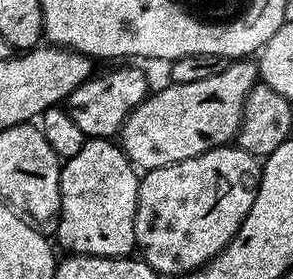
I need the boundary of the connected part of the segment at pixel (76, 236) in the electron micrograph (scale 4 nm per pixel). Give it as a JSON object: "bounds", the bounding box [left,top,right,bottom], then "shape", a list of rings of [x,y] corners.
{"bounds":[57,138,140,258],"shape":[[[88,138],[77,156],[66,159],[59,171],[59,195],[61,204],[57,215],[59,242],[67,252],[89,256],[125,258],[136,249],[135,213],[139,195],[140,175],[132,166],[123,147],[109,138]]]}

